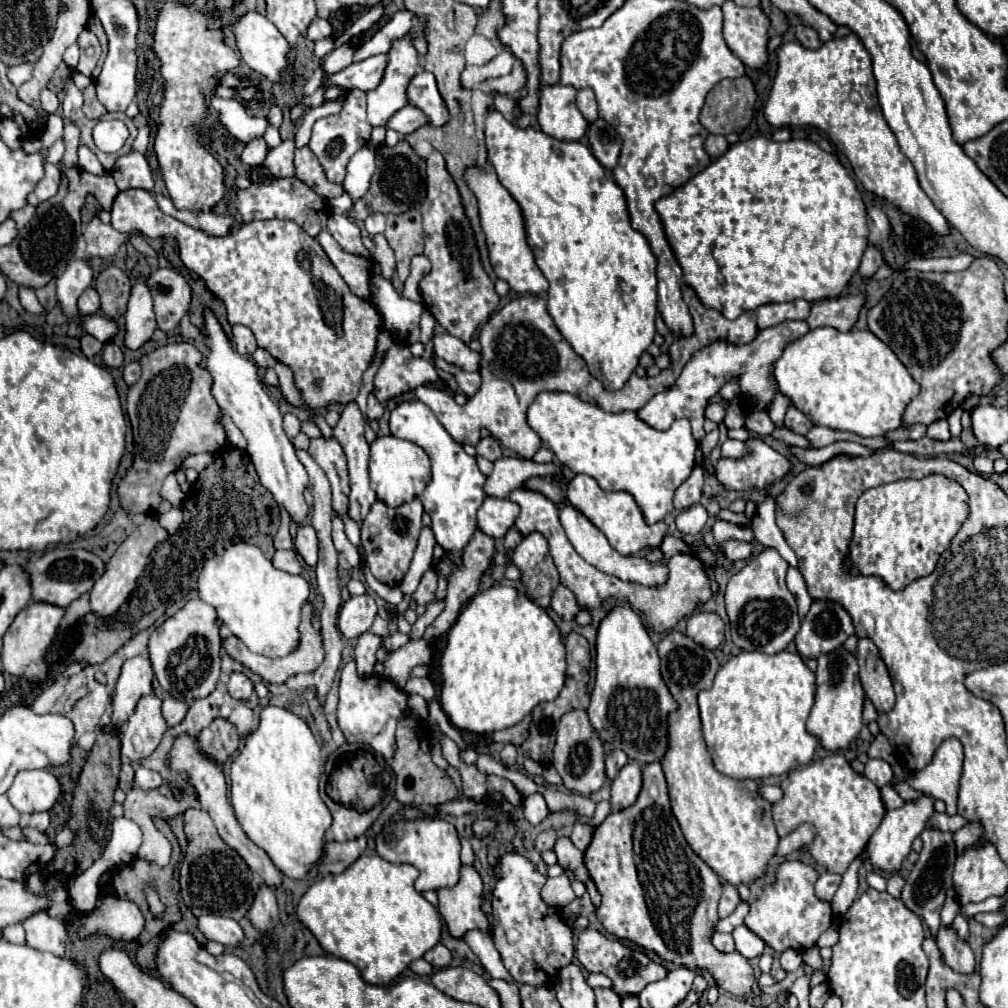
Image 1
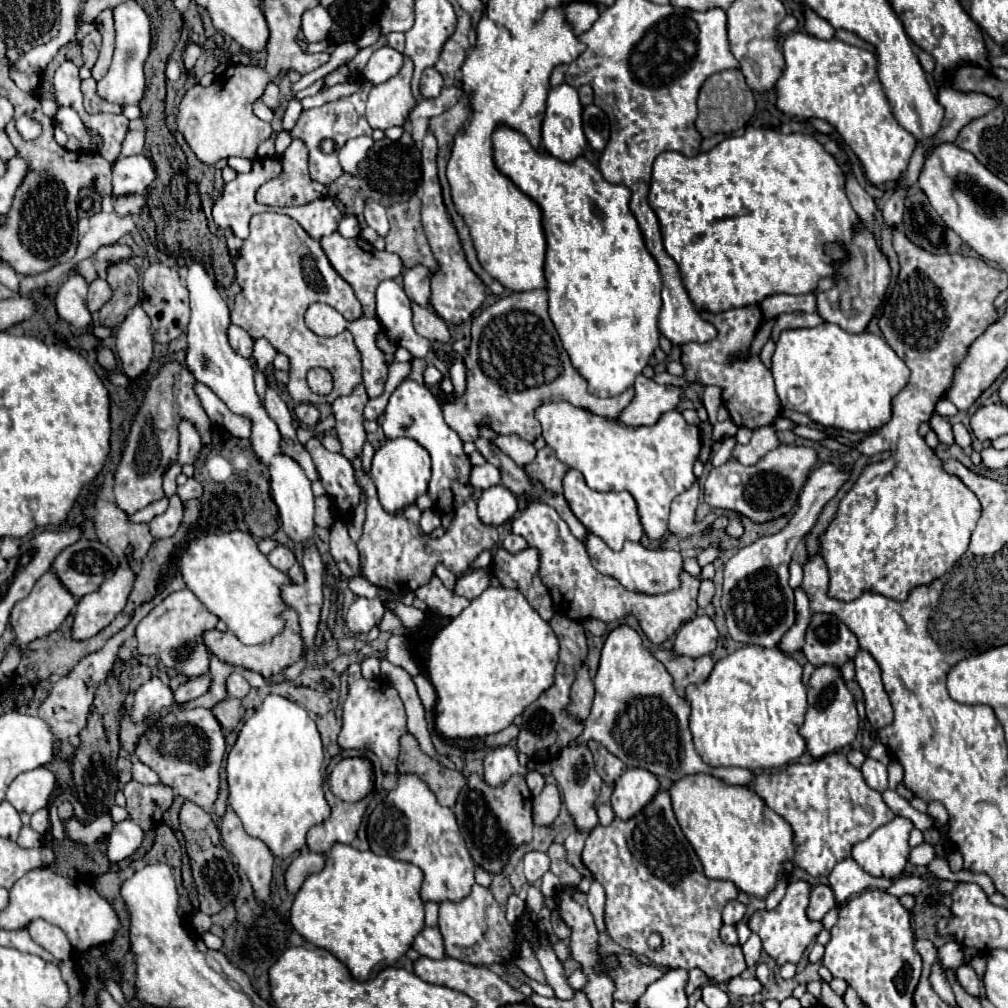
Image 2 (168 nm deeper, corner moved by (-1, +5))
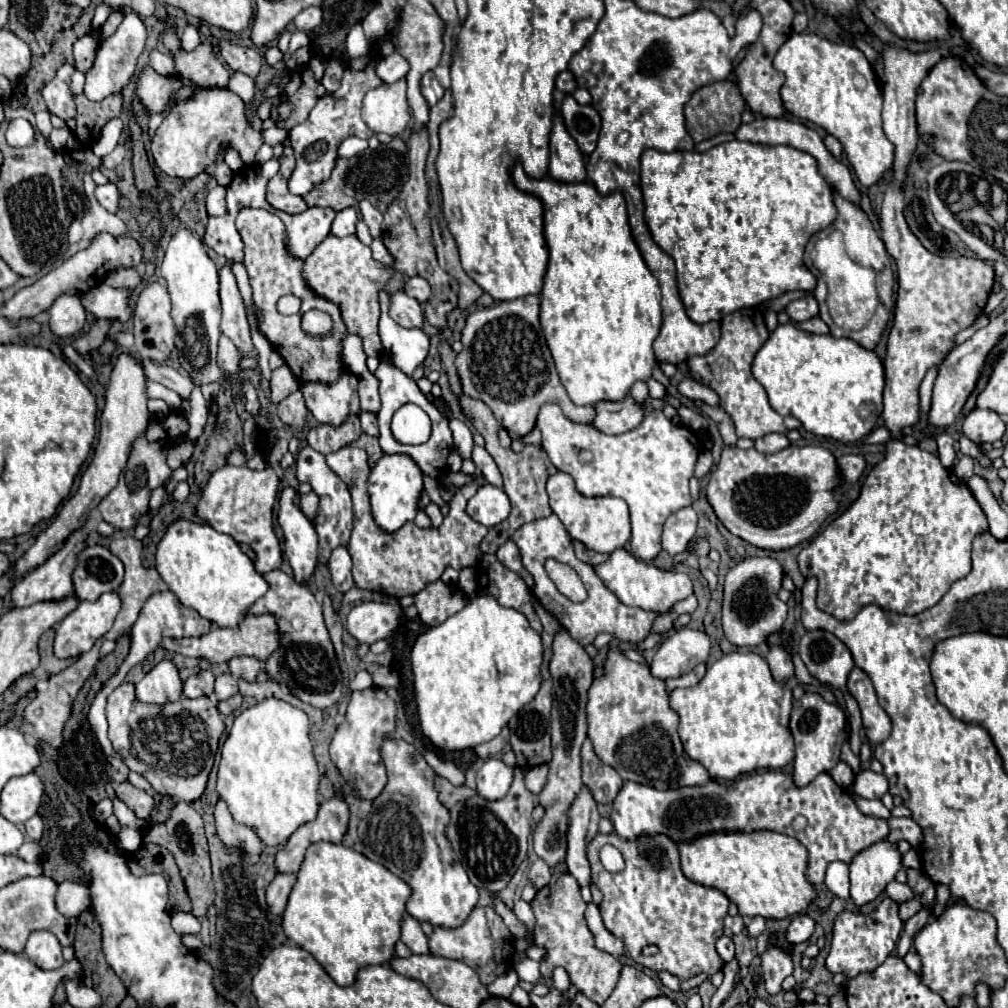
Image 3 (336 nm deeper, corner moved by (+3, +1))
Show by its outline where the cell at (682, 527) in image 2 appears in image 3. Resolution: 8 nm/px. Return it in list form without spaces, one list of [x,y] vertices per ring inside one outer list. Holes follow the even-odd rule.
[[[685,507],[673,515],[663,525],[663,549],[675,557],[677,553],[683,553],[693,539],[697,529],[697,513],[693,507]]]

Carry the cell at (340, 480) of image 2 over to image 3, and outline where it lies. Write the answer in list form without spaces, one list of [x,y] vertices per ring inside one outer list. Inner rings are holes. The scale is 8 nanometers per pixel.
[[[305,447],[299,451],[297,479],[307,481],[311,485],[313,493],[319,497],[319,511],[313,519],[313,527],[319,537],[319,563],[327,563],[331,557],[331,551],[335,547],[349,543],[349,535],[351,535],[351,527],[353,527],[353,509],[351,509],[349,489],[337,475],[333,475],[333,471],[329,471],[329,467],[325,463],[325,455],[321,455],[319,451],[313,451],[311,447]]]

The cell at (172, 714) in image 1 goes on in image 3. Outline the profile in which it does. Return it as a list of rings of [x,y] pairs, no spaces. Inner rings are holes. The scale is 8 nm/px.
[[[197,671],[193,673],[183,687],[183,695],[185,697],[201,697],[201,695],[211,695],[213,693],[213,681],[215,675],[211,671]]]

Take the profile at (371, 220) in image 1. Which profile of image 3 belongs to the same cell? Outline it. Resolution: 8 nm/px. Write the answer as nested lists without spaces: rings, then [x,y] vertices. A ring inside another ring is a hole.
[[[359,203],[359,211],[361,211],[361,217],[367,223],[371,235],[379,237],[381,235],[381,221],[383,221],[381,211],[377,211],[371,203]]]

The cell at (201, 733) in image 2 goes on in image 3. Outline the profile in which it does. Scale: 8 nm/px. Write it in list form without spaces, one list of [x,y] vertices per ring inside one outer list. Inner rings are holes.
[[[125,681],[107,697],[105,715],[109,721],[109,739],[113,743],[113,749],[121,755],[125,765],[131,771],[143,775],[159,795],[167,795],[175,801],[185,801],[185,803],[193,803],[195,799],[199,799],[203,795],[207,775],[215,761],[217,741],[225,729],[223,715],[217,711],[217,705],[209,697],[205,697],[205,695],[197,697],[197,699],[181,697],[175,703],[147,705],[147,703],[137,701],[135,685]]]

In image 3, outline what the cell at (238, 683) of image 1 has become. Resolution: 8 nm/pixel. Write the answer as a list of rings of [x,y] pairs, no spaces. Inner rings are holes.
[[[219,675],[215,679],[215,697],[217,697],[217,701],[229,699],[237,691],[239,691],[239,687],[237,687],[237,679],[233,675]]]

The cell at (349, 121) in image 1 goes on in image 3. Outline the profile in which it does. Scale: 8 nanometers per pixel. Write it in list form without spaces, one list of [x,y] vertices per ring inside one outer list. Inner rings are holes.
[[[371,47],[367,55],[347,59],[347,67],[345,67],[343,79],[339,83],[339,89],[333,95],[321,97],[319,103],[313,107],[309,119],[289,131],[289,143],[295,149],[295,157],[297,157],[295,171],[289,177],[289,191],[293,195],[305,195],[317,183],[329,179],[329,175],[333,171],[333,163],[337,159],[337,147],[343,139],[353,137],[353,135],[361,137],[361,139],[369,139],[373,135],[373,131],[361,119],[361,101],[367,91],[371,91],[383,83],[375,73],[379,57],[381,55],[377,53],[377,49]]]

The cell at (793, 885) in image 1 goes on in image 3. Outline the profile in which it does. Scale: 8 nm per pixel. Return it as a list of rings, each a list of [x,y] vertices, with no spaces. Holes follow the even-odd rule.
[[[767,947],[767,951],[761,955],[761,969],[767,993],[777,995],[781,991],[783,979],[793,973],[791,955],[785,953],[781,947]]]

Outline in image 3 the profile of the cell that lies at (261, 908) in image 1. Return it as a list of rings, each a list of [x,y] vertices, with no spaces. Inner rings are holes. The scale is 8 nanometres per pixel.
[[[219,799],[215,805],[215,825],[219,839],[227,847],[245,847],[245,851],[249,851],[249,859],[257,859],[257,851],[261,851],[261,839],[247,825],[233,821],[223,799]]]

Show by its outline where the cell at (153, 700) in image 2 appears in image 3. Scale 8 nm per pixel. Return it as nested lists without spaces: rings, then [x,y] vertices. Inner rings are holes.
[[[165,659],[157,663],[139,683],[137,683],[137,699],[143,703],[169,703],[177,701],[183,695],[183,681],[179,677],[179,669],[173,661]]]

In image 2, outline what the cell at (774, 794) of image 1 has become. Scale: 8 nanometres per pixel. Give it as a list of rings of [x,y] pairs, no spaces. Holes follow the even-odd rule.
[[[615,627],[601,649],[599,671],[595,675],[595,701],[585,721],[585,729],[577,741],[589,739],[605,745],[613,755],[625,761],[627,767],[641,767],[657,775],[659,781],[671,783],[685,775],[709,773],[725,779],[725,783],[751,785],[755,773],[739,767],[715,767],[705,765],[693,745],[689,731],[691,707],[675,693],[673,677],[663,663],[643,645],[641,635],[629,627]]]

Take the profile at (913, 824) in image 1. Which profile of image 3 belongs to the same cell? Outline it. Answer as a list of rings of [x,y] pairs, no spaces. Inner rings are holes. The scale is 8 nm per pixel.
[[[889,841],[875,843],[873,847],[857,853],[849,865],[851,901],[861,907],[877,899],[901,867],[901,853],[897,851],[897,845],[891,845]]]

